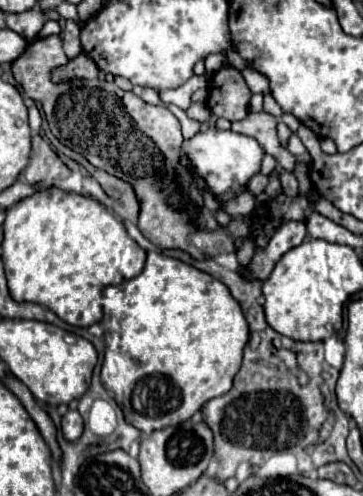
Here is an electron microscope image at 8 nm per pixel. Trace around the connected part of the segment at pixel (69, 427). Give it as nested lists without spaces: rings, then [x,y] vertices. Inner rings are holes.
[[[71,409],[71,411],[67,411],[67,413],[63,415],[61,431],[63,431],[63,437],[65,437],[69,443],[73,443],[73,441],[77,441],[77,439],[81,437],[81,433],[83,433],[83,419],[81,419],[79,411]]]

